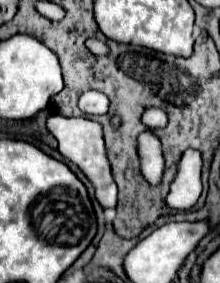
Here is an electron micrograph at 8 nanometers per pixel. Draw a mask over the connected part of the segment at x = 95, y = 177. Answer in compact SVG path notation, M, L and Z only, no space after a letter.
M51 114L47 118L47 130L59 140L59 152L67 160L71 160L93 184L95 198L103 208L115 208L117 206L117 184L111 176L109 162L103 152L103 132L101 124L89 118L67 118L61 114Z

